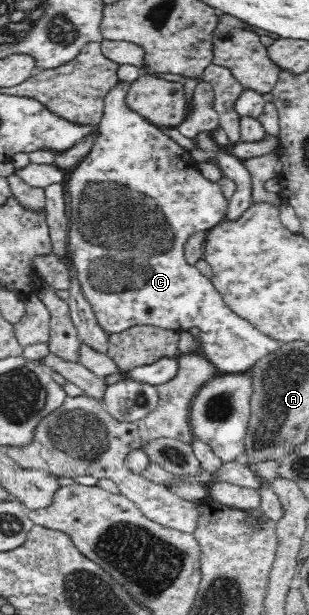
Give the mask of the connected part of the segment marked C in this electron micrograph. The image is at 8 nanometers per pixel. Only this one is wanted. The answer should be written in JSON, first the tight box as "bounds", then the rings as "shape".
{"bounds":[65,65,281,373],"shape":[[[119,65],[117,69],[117,78],[119,82],[113,85],[103,99],[103,114],[101,120],[97,123],[99,126],[99,135],[96,137],[96,145],[92,151],[86,155],[85,159],[80,161],[74,168],[68,172],[65,182],[68,194],[68,212],[69,212],[69,233],[67,241],[68,255],[74,267],[75,278],[81,285],[84,297],[90,302],[92,311],[96,316],[98,325],[108,334],[122,333],[124,329],[130,329],[134,325],[152,325],[166,330],[189,330],[197,327],[202,330],[202,353],[218,368],[220,373],[242,373],[248,372],[259,359],[280,349],[281,342],[262,334],[256,327],[252,326],[243,317],[234,313],[213,286],[211,280],[204,277],[202,273],[196,270],[196,267],[188,265],[184,259],[184,243],[186,239],[192,237],[196,231],[207,232],[216,225],[225,220],[227,206],[229,201],[224,198],[220,186],[217,182],[210,181],[198,173],[197,162],[194,161],[194,153],[190,152],[176,144],[172,138],[168,138],[160,127],[155,126],[148,118],[144,118],[136,110],[130,109],[126,104],[128,88],[131,82],[139,78],[142,72],[133,65]]]}

